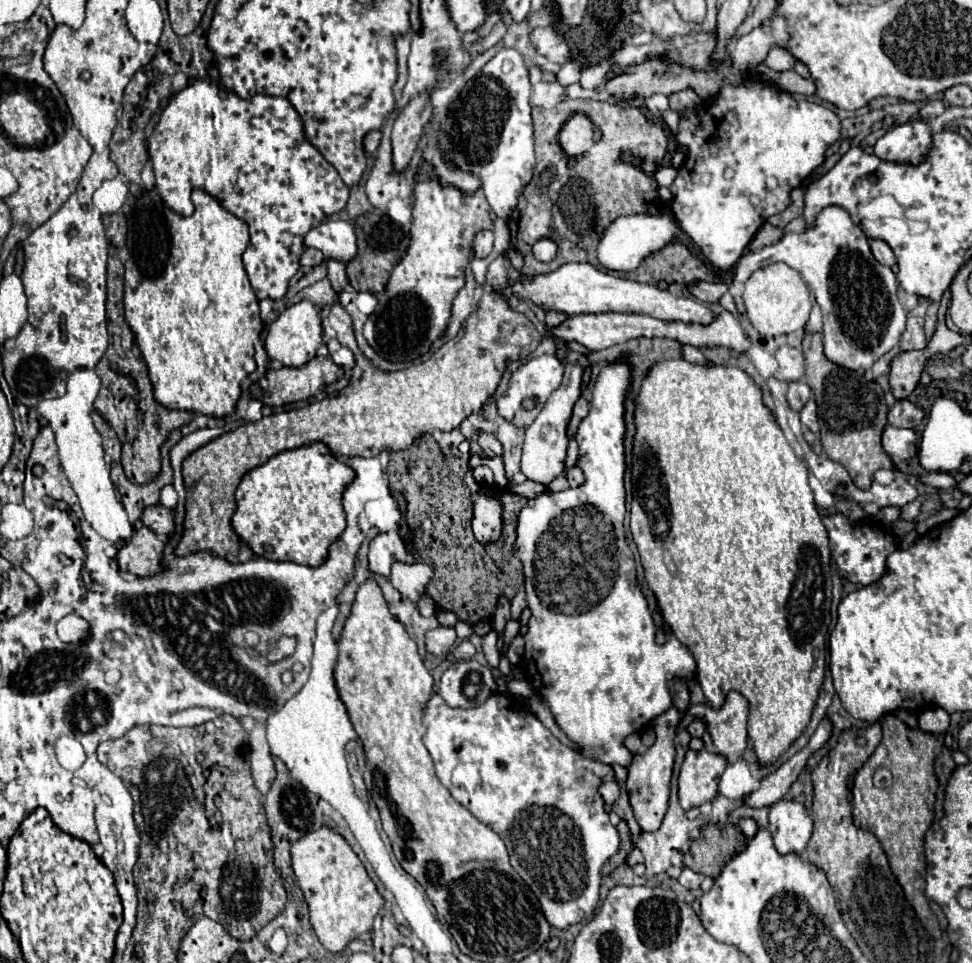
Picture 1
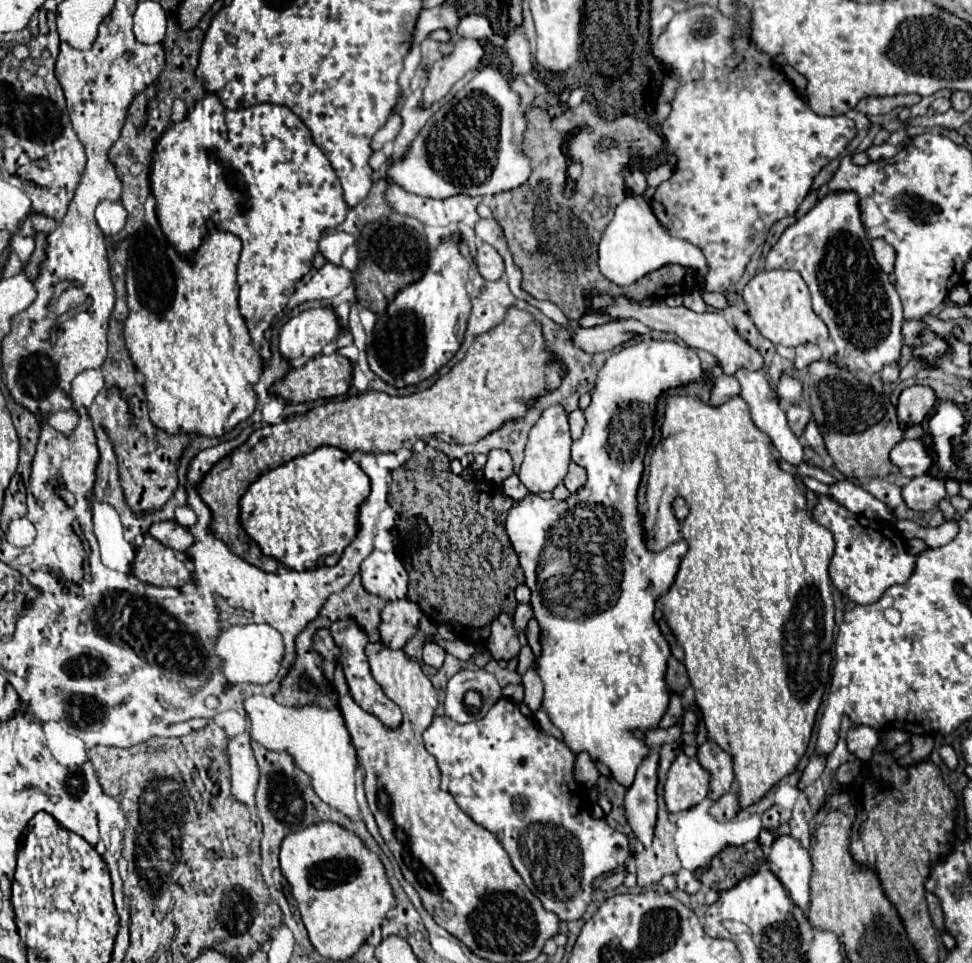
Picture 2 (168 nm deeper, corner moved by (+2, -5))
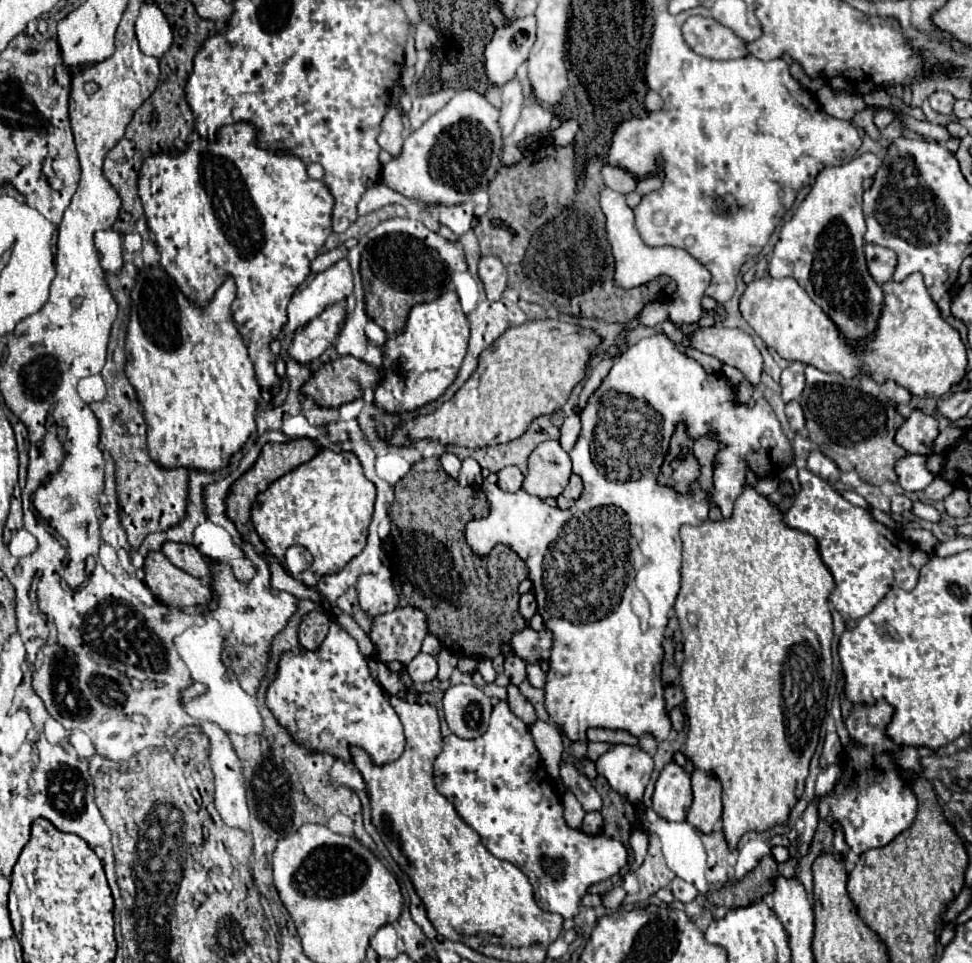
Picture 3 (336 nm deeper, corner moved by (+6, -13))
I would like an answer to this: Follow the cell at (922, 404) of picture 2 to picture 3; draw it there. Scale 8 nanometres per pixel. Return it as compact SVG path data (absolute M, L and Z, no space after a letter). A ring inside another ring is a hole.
M913 411L909 419L905 419L903 427L897 431L895 441L907 453L917 455L933 455L933 441L939 433L939 423L935 415L925 415L923 411Z

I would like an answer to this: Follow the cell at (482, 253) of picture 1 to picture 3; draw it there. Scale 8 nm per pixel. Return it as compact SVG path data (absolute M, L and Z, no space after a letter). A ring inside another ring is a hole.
M483 257L479 261L479 277L485 285L487 299L489 301L499 301L503 291L507 289L505 265L497 257Z

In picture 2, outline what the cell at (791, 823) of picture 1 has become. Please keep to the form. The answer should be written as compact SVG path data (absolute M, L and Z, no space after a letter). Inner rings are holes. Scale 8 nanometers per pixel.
M781 835L773 841L769 853L769 869L781 879L795 905L803 911L809 907L809 851L793 835Z

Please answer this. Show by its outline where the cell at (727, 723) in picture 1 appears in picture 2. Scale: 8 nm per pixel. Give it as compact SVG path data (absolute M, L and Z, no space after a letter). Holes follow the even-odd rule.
M705 741L699 745L697 761L711 773L711 797L719 799L725 791L731 789L735 779L733 775L733 757L725 753L717 743Z

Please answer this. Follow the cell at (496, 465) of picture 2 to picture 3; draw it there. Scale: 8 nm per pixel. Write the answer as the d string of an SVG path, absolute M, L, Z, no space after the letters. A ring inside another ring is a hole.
M505 467L505 469L499 471L499 483L497 483L497 485L499 485L503 491L515 493L515 491L521 489L523 479L525 479L525 475L523 475L517 467Z

